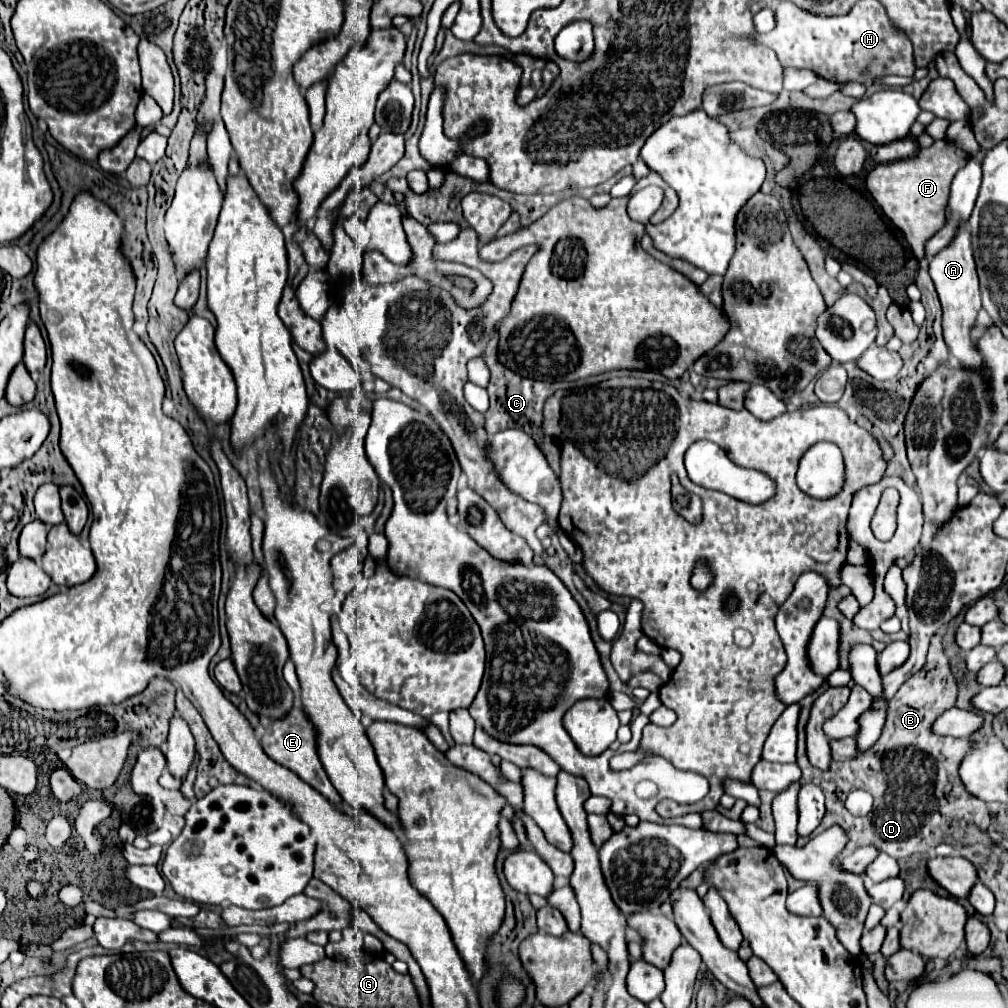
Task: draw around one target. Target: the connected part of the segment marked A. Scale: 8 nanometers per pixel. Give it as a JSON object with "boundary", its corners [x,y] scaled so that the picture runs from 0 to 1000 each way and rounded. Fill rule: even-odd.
{"boundary":[[[957,220],[951,222],[943,242],[922,258],[922,274],[928,280],[936,304],[936,333],[943,353],[947,353],[953,359],[953,363],[973,367],[975,365],[973,351],[969,351],[967,339],[961,335],[961,327],[965,325],[969,310],[973,306],[973,292],[971,292],[971,276],[969,276],[965,248],[963,248],[963,232]]]}

